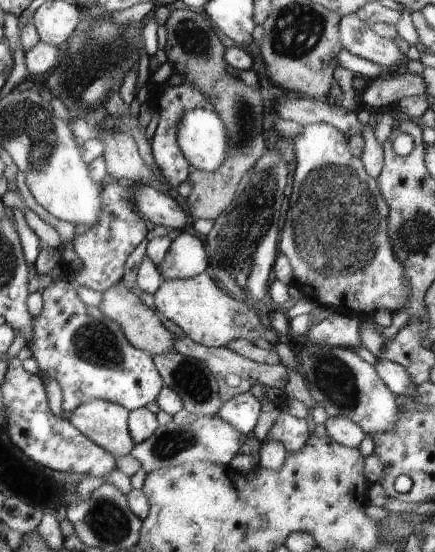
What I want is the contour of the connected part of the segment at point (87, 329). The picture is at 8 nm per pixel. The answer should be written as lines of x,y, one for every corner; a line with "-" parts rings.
108,179
105,182
103,191
101,192
101,197
102,210
100,211
99,223
96,223
93,227
87,229
86,232
82,232
78,236
75,236
72,244
70,244
68,247
68,251
65,252
66,257
69,257
69,250
74,250
74,252
80,257
81,267
67,266
61,272
62,277
56,279
54,282
52,282
52,284
50,284
47,288
43,290
43,292
41,293
43,298
42,312
41,314
38,314
38,316
35,316
33,318
33,339
28,344
26,344
26,346
32,351
32,356
34,356
34,360
38,362
40,370
39,375
41,376
42,380
44,380
45,378
52,378
52,380
56,379
58,381
58,384
60,385
60,388
63,392
62,410
66,412
66,416
70,416
70,414
72,414
73,410
77,406
91,401
92,399
100,399
119,404
120,406
127,408
130,412
145,407
148,402
152,402
152,400
155,400
156,396
158,396
158,393
160,392
160,389
165,385
163,378
160,376
160,373
158,372
158,369
154,364
153,355
151,355
149,352
137,349
135,346
132,346
128,342
128,340
126,340
123,330
120,328
120,325
117,322
110,320
99,309
99,307
88,306
82,301
82,299
80,299
80,297
78,297
78,288
84,288
84,286
87,286
88,288
92,289
105,290
113,284
120,282
121,277
124,276
124,264
126,262
126,258
128,258
128,256
130,256
132,252
135,252
137,248
136,246
138,246
138,244
140,244
140,242
142,242
142,240
144,240
146,236
148,236
148,232
151,228
151,225
141,217
139,208
137,207
135,201
135,188
130,186
130,182
126,183
120,180

